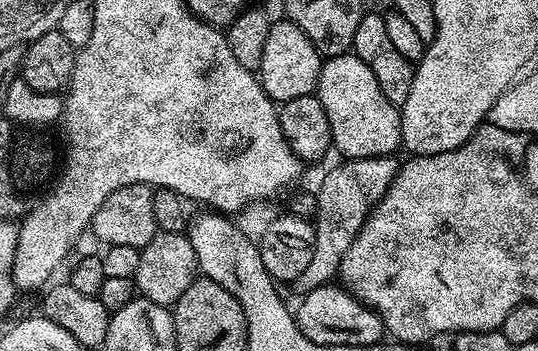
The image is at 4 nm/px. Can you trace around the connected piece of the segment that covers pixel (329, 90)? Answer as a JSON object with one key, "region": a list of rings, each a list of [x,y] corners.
{"region":[[[353,52],[323,60],[316,95],[324,107],[324,115],[328,115],[333,148],[339,149],[343,158],[389,157],[399,152],[403,114],[399,106],[384,99],[384,91],[380,91],[376,75],[372,75],[372,71],[368,71],[368,63],[354,56]]]}

